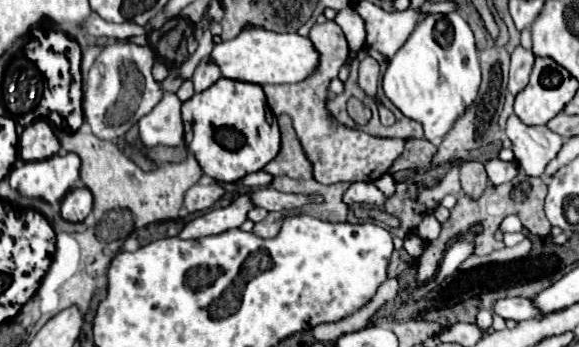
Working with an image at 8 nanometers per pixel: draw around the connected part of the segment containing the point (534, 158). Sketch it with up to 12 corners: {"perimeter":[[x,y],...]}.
{"perimeter":[[515,114],[505,134],[527,176],[541,176],[563,138]]}

